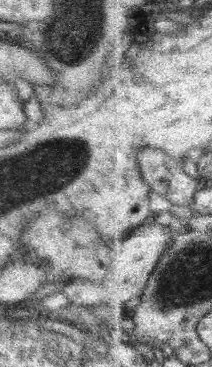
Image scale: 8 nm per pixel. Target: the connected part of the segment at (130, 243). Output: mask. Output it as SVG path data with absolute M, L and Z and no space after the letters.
M153 220L132 231L128 239L120 242L111 242L109 253L107 276L104 282L96 283L82 278L76 278L72 282L63 282L60 290L70 301L70 304L78 306L86 304L93 307L94 304L129 304L137 300L148 285L152 272L158 268L158 262L164 251L174 241L174 237L168 233L169 226L162 226Z

